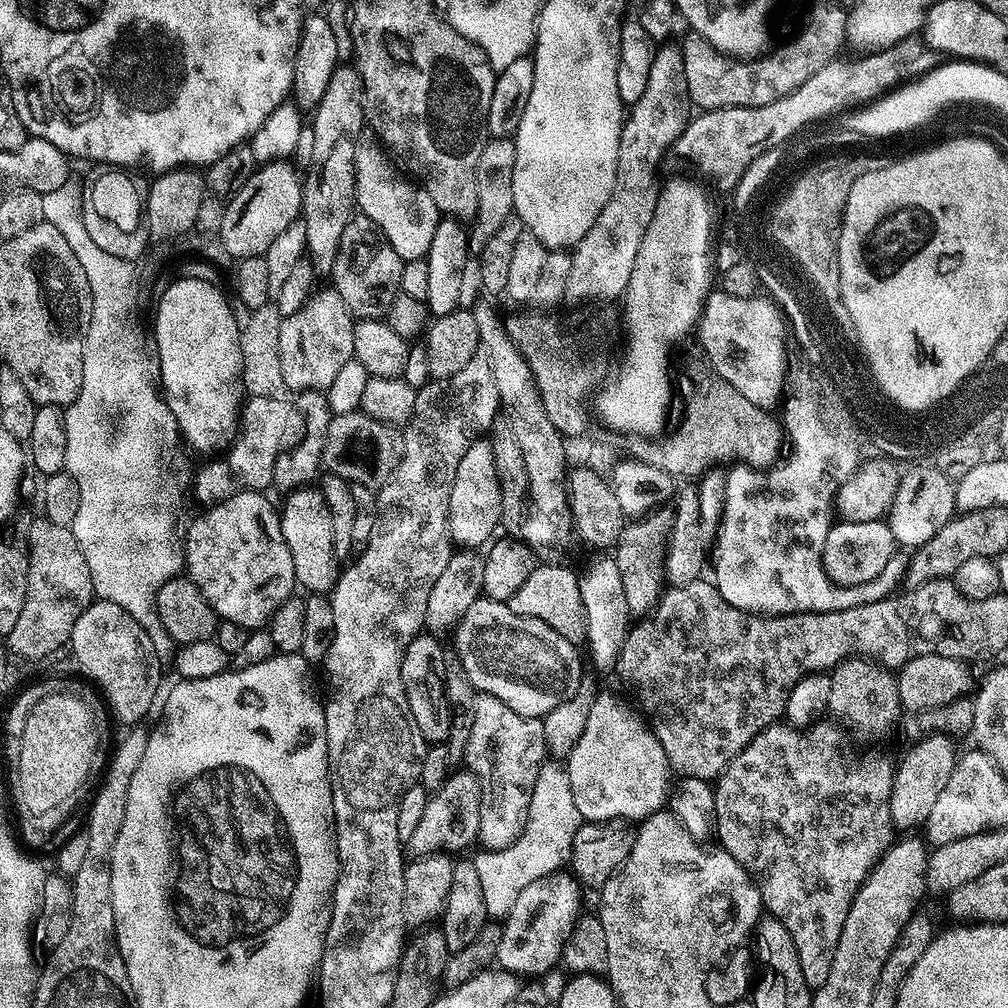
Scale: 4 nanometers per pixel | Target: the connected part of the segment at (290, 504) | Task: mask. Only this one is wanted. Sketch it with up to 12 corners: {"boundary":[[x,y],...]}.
{"boundary":[[323,491],[279,509],[297,585],[328,594],[341,574]]}

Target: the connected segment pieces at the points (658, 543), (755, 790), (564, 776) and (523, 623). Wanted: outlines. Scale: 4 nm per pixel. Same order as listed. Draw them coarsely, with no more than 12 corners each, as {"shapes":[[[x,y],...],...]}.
{"shapes":[[[675,507],[629,519],[614,555],[629,613],[666,588]],[[777,722],[715,781],[714,836],[809,990],[894,843],[896,764]],[[545,761],[508,847],[475,855],[489,917],[569,863],[583,822],[567,769]],[[503,600],[454,629],[475,691],[543,718],[582,679],[577,645]]]}

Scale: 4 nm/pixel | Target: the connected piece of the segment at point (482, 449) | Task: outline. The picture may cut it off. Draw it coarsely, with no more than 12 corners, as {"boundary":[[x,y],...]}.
{"boundary":[[473,440],[450,490],[461,549],[497,535],[502,494],[492,441]]}

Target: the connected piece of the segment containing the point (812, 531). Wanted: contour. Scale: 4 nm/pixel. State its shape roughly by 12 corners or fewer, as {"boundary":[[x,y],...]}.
{"boundary":[[862,452],[733,463],[710,579],[770,616],[887,600],[834,583],[824,539]]}

